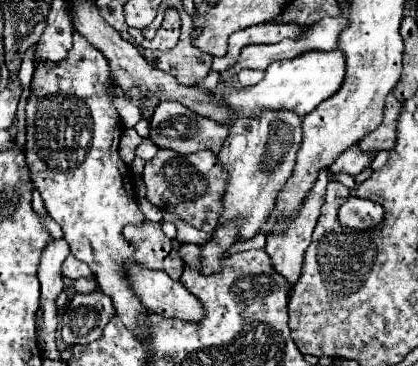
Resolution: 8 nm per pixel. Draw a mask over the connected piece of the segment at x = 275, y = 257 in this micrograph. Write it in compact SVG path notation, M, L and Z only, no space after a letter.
M327 169L319 171L317 175L317 181L315 181L315 187L309 191L307 199L301 203L301 211L297 211L295 217L289 217L289 219L283 219L287 221L285 223L285 229L281 233L271 233L267 237L267 247L265 251L271 255L271 261L273 261L273 267L277 273L281 273L287 281L291 281L293 285L297 283L299 275L301 275L301 265L303 265L303 253L305 249L309 247L311 243L311 233L315 229L315 223L319 219L319 213L321 213L321 205L323 205L323 199L325 199L325 187L327 187Z

